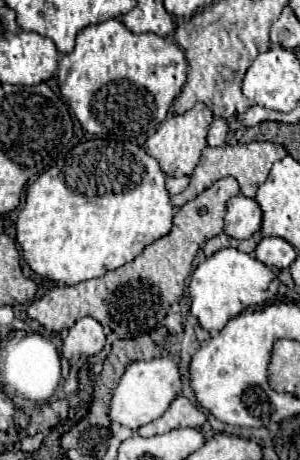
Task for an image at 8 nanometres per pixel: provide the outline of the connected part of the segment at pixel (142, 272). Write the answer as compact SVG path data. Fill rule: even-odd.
M222 178L214 182L192 202L184 204L174 214L172 230L156 242L148 244L144 252L138 254L132 262L106 272L102 280L94 278L76 286L54 286L28 306L28 316L38 320L50 332L70 328L78 318L84 316L92 316L120 338L138 338L146 332L152 332L164 320L170 306L180 300L184 292L184 280L190 274L192 260L200 246L222 232L226 200L236 194L240 194L240 188L234 178Z

